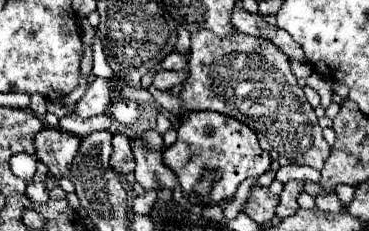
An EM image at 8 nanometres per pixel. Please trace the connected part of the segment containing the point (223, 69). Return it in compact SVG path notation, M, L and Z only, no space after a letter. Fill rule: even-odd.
M202 29L198 33L192 33L188 67L190 77L186 79L180 97L190 111L218 111L246 123L250 129L256 131L262 149L268 151L270 157L280 165L296 163L322 169L326 157L330 155L330 147L322 137L322 127L318 125L318 117L314 115L312 105L306 101L306 95L298 85L298 79L290 71L288 55L282 53L278 47L274 47L274 43L244 33L234 33L232 37L218 39L212 31Z

